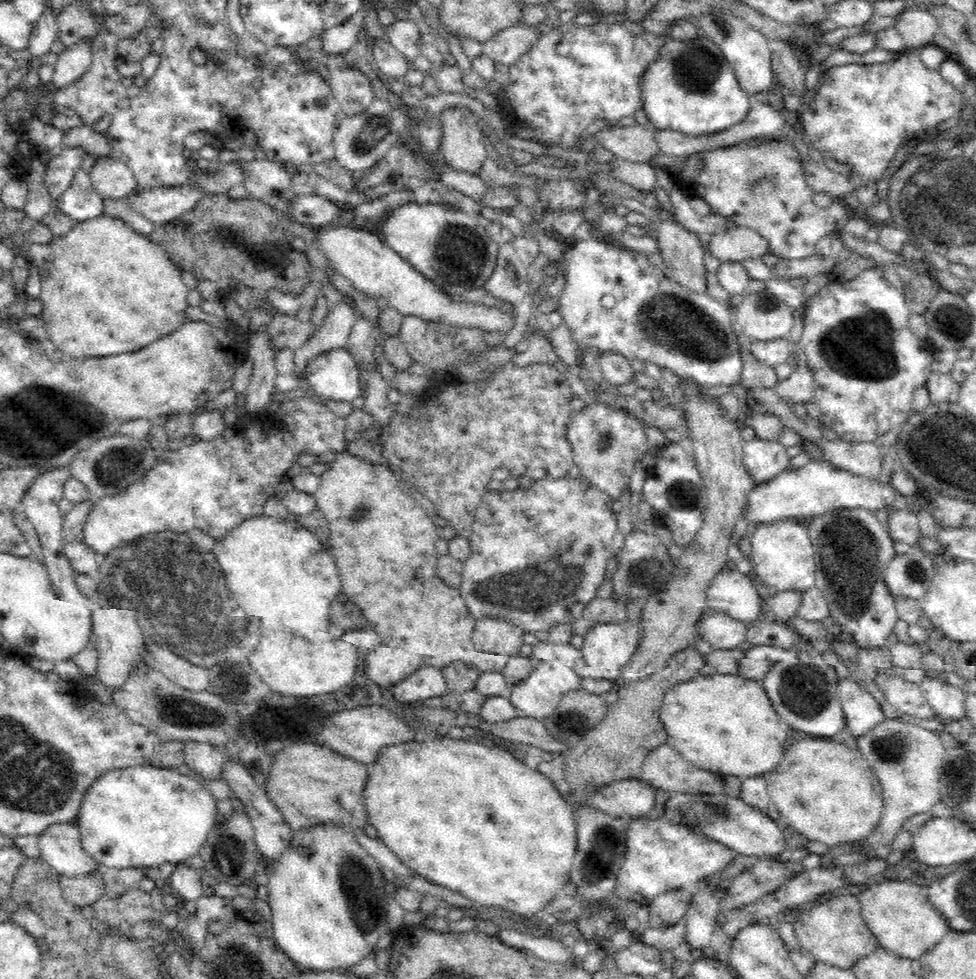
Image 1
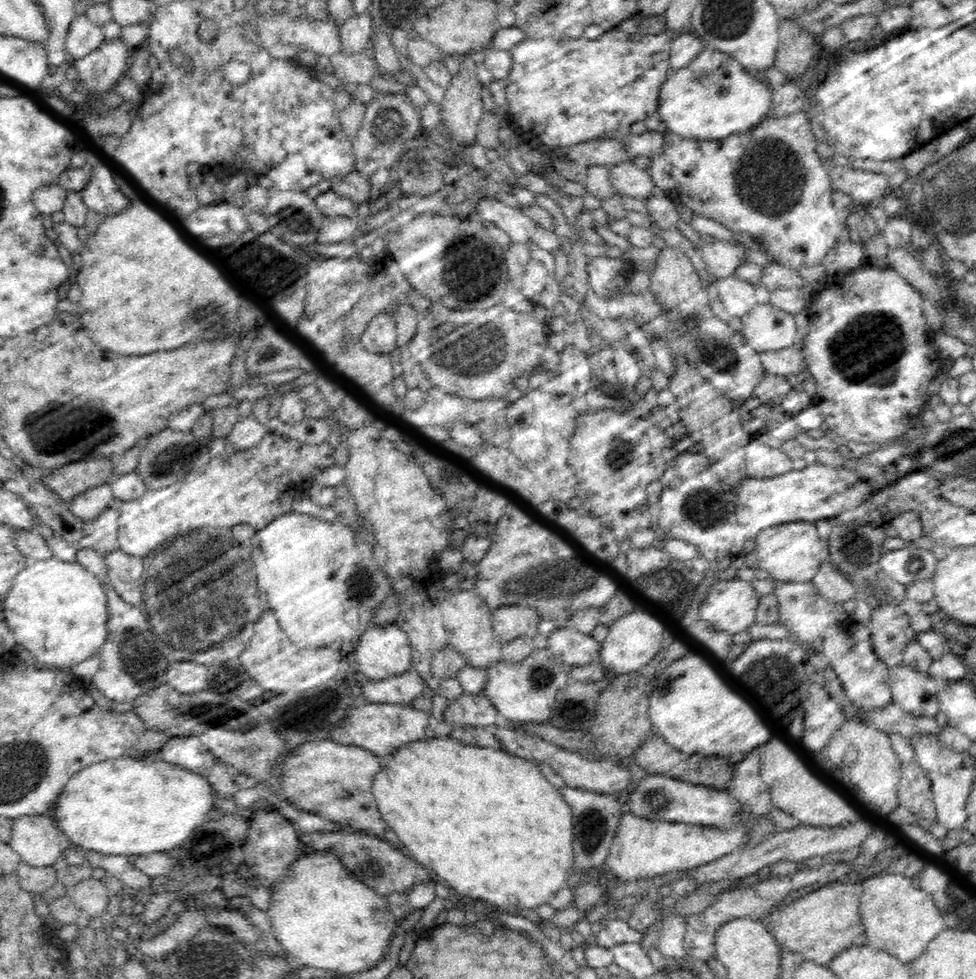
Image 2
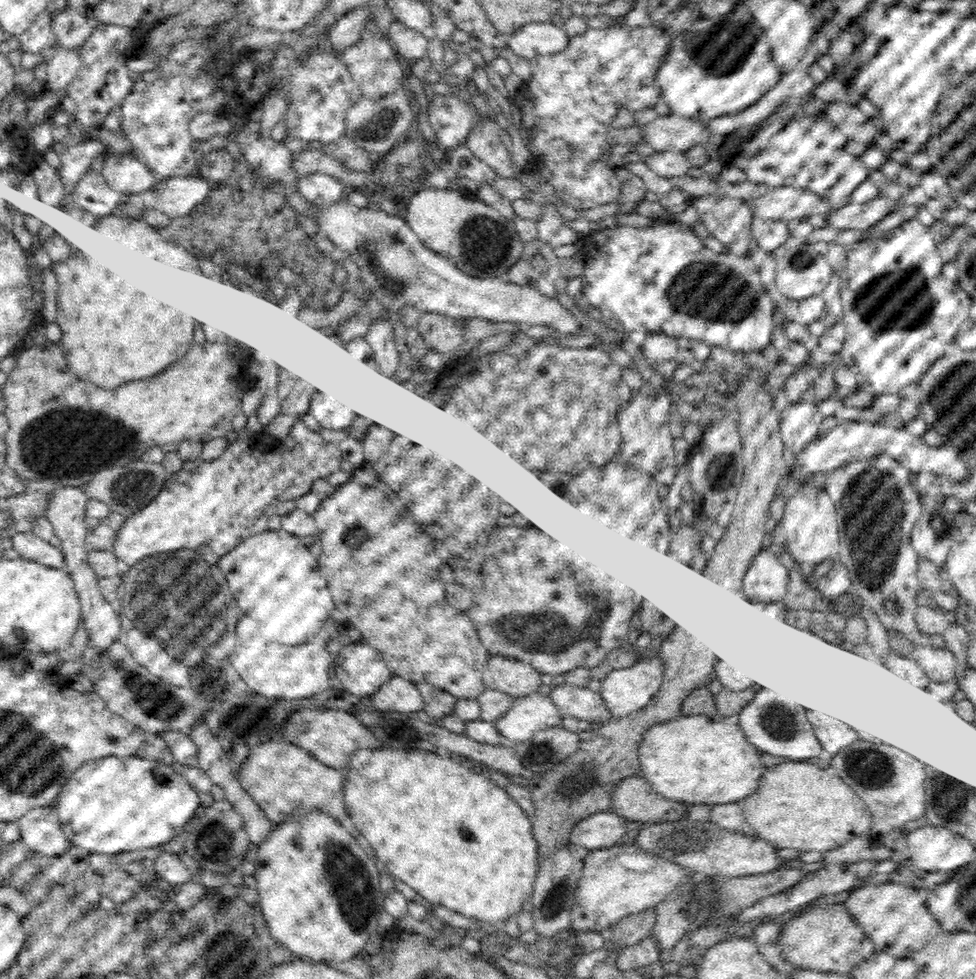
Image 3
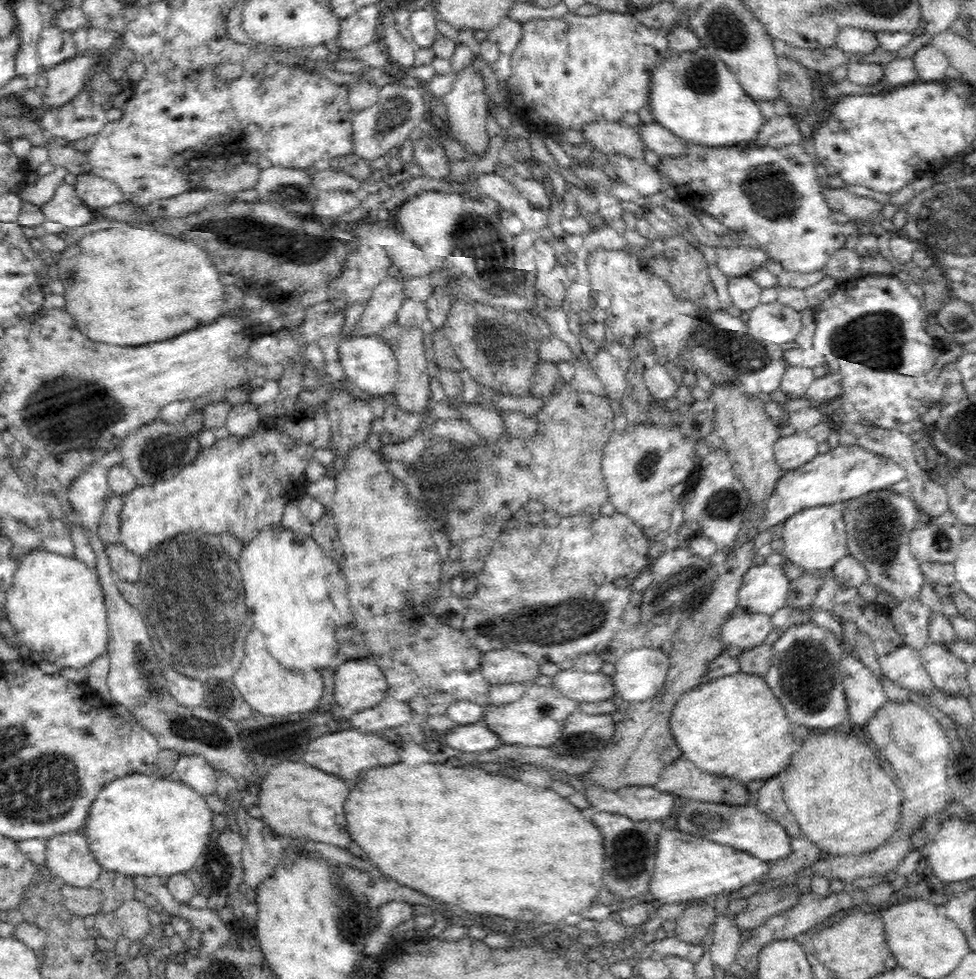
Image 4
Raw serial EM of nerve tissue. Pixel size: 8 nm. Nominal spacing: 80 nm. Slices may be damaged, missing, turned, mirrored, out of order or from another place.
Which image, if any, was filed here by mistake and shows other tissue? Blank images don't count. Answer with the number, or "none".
none

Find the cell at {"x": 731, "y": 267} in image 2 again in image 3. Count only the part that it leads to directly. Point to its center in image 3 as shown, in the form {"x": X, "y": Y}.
{"x": 786, "y": 203}

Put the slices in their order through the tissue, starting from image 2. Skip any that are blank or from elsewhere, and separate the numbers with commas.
2, 4, 1, 3

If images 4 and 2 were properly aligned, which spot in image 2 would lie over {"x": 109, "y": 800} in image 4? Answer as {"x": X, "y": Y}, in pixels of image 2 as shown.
{"x": 77, "y": 782}

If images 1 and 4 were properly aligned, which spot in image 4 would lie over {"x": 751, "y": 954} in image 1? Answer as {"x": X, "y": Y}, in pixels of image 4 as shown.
{"x": 773, "y": 969}

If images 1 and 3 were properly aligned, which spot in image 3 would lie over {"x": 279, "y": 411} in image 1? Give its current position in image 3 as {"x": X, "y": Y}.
{"x": 280, "y": 438}

